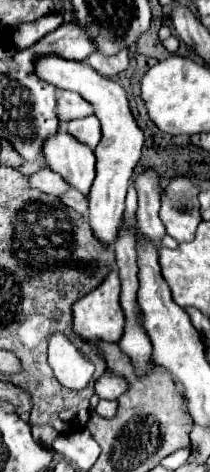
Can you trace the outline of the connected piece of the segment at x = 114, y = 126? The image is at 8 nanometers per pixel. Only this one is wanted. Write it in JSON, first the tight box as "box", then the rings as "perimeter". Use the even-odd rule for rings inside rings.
{"box":[36,56,144,248],"perimeter":[[[44,56],[44,60],[38,60],[36,72],[42,80],[54,84],[60,90],[72,90],[78,92],[86,102],[92,104],[94,116],[102,124],[102,140],[98,142],[94,154],[96,154],[96,178],[92,184],[92,190],[88,194],[88,220],[94,232],[94,238],[106,246],[114,248],[120,226],[122,226],[122,214],[124,214],[124,198],[128,184],[134,176],[134,168],[140,160],[142,146],[144,146],[144,134],[136,126],[132,112],[128,108],[126,92],[120,84],[116,84],[112,78],[104,78],[98,72],[94,72],[90,66],[82,62],[62,60],[58,56]]]}

